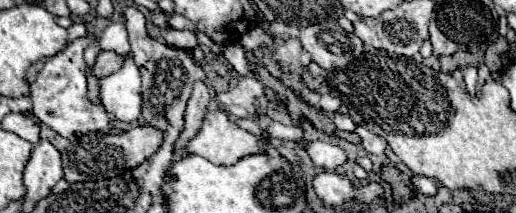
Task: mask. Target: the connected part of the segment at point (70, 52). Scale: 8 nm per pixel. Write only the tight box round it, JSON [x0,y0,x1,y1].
[31,38,111,138]

